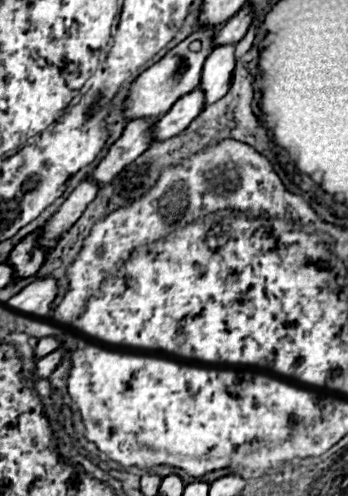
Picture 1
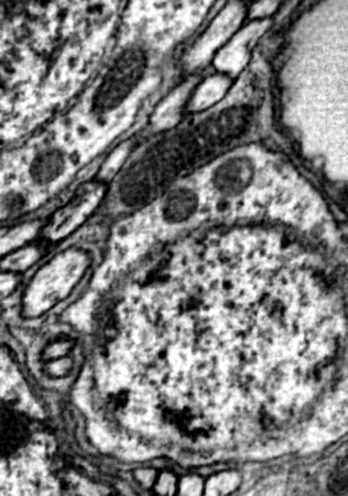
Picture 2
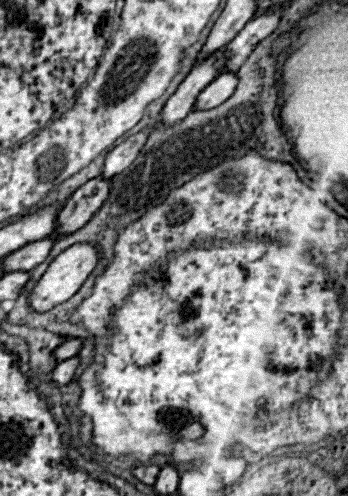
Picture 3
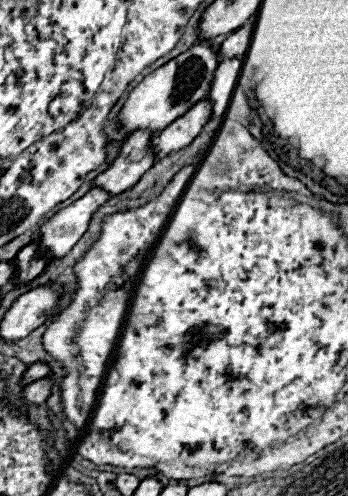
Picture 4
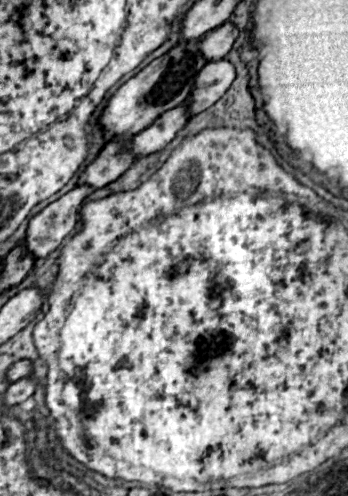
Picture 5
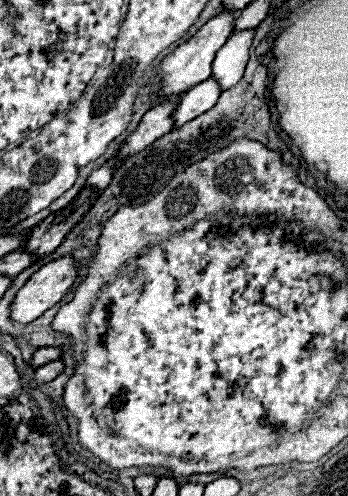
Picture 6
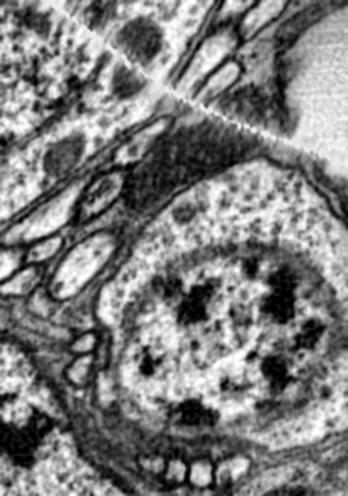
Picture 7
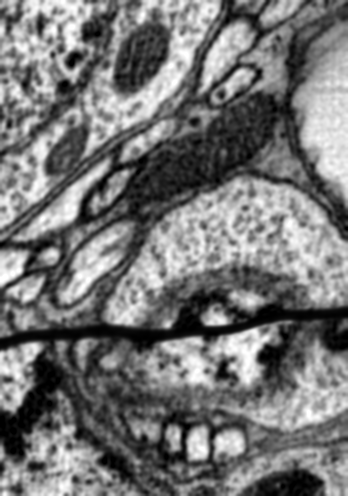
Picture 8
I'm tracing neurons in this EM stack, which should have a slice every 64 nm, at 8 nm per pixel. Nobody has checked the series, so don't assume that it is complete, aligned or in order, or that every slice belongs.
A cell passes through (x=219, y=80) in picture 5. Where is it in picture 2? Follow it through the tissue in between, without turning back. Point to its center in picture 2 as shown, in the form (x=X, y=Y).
(x=233, y=59)

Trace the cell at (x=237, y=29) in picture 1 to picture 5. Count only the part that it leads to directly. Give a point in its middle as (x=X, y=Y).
(x=219, y=43)

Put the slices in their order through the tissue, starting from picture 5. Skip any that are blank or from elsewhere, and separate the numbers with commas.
5, 4, 1, 6, 2, 3, 7, 8

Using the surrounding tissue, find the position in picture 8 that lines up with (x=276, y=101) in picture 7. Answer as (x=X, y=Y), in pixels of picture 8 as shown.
(x=281, y=114)

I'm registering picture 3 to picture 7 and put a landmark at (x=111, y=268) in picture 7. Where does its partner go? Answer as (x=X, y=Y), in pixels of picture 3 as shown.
(x=104, y=270)

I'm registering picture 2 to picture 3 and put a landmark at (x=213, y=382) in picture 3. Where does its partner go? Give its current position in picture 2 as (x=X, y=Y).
(x=214, y=377)

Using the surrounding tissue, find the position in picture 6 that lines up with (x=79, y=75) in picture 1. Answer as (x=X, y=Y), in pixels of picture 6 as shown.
(x=87, y=69)

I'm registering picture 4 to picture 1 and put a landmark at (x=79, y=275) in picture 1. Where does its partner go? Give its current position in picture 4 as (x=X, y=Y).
(x=100, y=272)

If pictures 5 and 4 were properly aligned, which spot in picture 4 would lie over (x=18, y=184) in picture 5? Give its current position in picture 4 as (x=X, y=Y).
(x=22, y=191)

